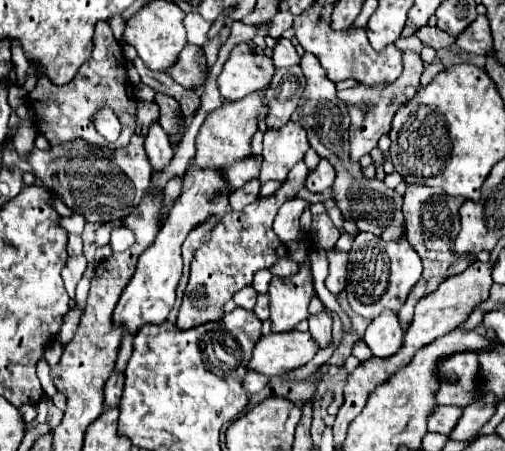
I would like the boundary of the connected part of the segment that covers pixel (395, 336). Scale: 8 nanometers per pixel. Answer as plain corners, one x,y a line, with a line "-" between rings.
385,312
385,314
377,316
367,326
363,340
371,348
373,356
387,358
387,356
395,354
401,346
401,340
403,340
403,330
401,330
397,314
395,312

